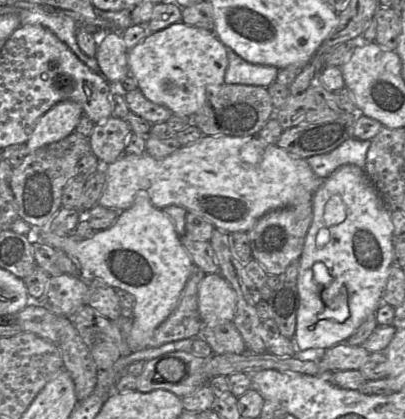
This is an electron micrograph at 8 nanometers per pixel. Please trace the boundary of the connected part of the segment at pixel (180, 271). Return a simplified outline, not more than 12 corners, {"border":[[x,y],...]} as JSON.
{"border":[[138,197],[93,238],[33,229],[85,281],[135,298],[130,351],[193,271],[170,217]]}

